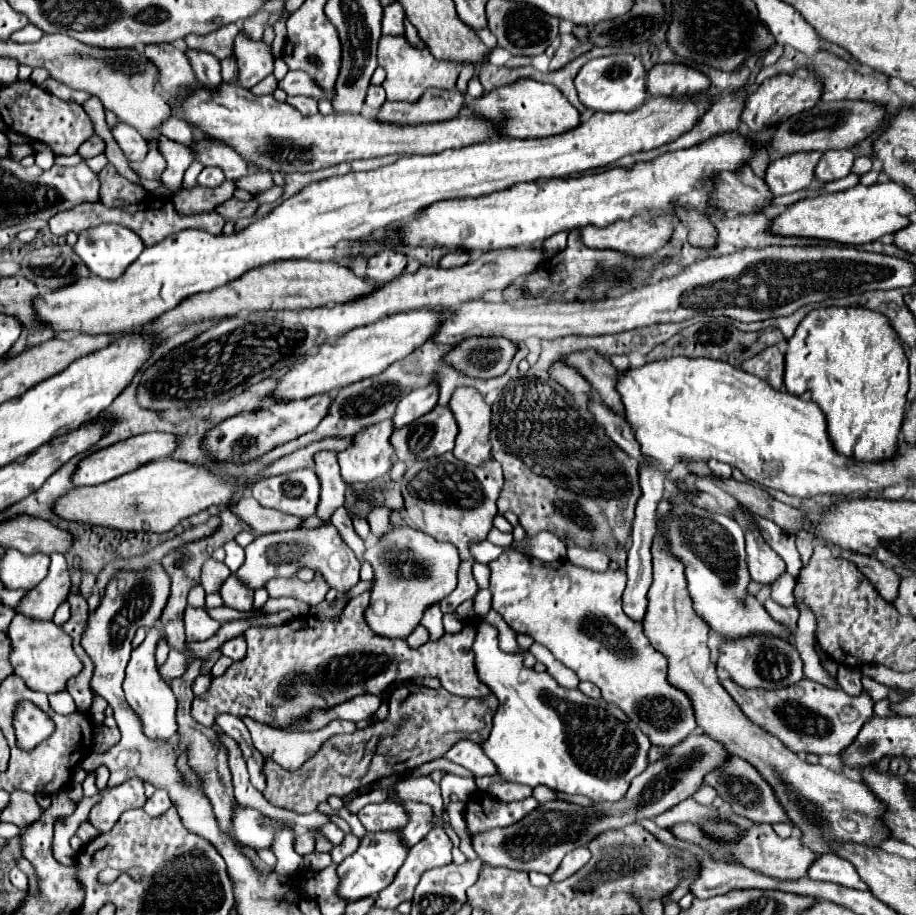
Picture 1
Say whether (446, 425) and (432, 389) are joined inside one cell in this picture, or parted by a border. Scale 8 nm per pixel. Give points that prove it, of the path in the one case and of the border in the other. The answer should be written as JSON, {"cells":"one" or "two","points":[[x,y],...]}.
{"cells":"two","points":[[395,429],[406,426],[406,424],[410,424],[410,422],[417,420],[420,416],[431,412],[438,403]]}

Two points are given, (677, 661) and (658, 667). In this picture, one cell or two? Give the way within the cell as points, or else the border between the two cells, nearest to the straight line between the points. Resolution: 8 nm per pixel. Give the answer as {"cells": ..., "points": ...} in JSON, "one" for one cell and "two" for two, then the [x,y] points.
{"cells":"two","points":[[643,631],[650,644],[668,659],[668,680],[672,683],[672,686],[680,687],[680,690],[684,690],[684,692],[691,695],[691,699]]}

